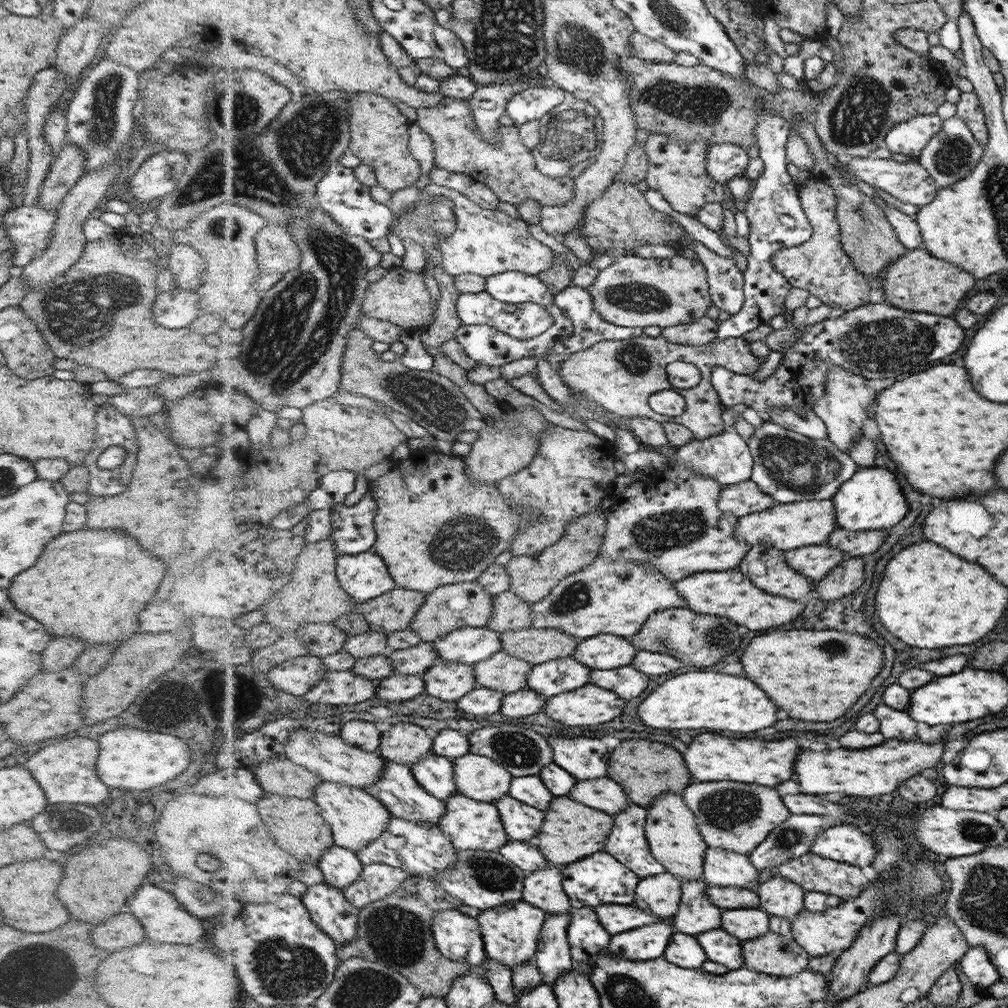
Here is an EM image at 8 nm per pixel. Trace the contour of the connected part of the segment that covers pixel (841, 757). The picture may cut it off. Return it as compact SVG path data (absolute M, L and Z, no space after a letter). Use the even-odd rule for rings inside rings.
M886 739L878 746L862 750L822 750L800 754L800 764L796 764L796 778L804 794L824 795L831 798L879 796L890 794L913 776L930 772L944 754L944 742L940 739L931 744L906 742L906 740Z

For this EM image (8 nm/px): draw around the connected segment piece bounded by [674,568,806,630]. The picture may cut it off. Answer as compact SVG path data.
M739 569L725 571L699 572L674 582L680 597L684 597L686 608L699 614L726 618L740 628L764 630L770 626L781 626L794 622L805 607L787 597L774 596L752 584Z

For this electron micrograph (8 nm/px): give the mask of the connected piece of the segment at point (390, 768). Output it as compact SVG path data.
M385 758L385 761L387 762L387 774L374 786L368 788L368 791L378 800L384 801L393 816L414 822L430 822L430 824L440 826L448 812L447 801L440 800L440 797L428 792L428 789L424 788L423 784L420 784L420 781L416 778L411 765L400 764L389 758Z

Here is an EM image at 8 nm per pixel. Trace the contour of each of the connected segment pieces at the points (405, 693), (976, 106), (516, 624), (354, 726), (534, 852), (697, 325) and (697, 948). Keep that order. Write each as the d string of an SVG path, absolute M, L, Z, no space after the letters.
M397 674L381 681L377 696L390 702L412 700L426 690L425 678L422 675L406 676Z
M961 92L960 99L955 103L958 118L967 122L968 129L975 134L980 144L988 143L988 129L986 114L983 112L982 102L974 92Z
M506 592L495 595L494 616L487 624L488 629L494 629L502 634L505 631L526 629L532 624L532 606L516 597L515 593Z
M373 717L364 720L352 719L343 725L341 736L352 746L363 748L368 752L380 752L383 734L376 723Z
M510 840L499 848L498 852L515 865L519 865L527 874L536 870L544 870L550 863L534 841Z
M708 315L695 320L690 324L679 324L663 328L661 336L674 344L707 345L718 336L719 322L712 320Z
M674 932L663 957L680 968L701 968L707 960L707 953L695 935Z

